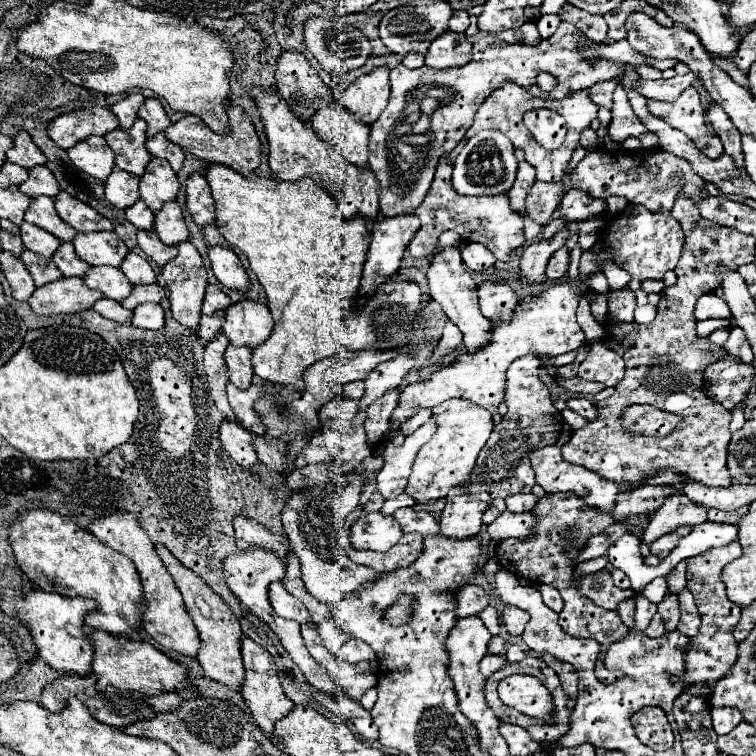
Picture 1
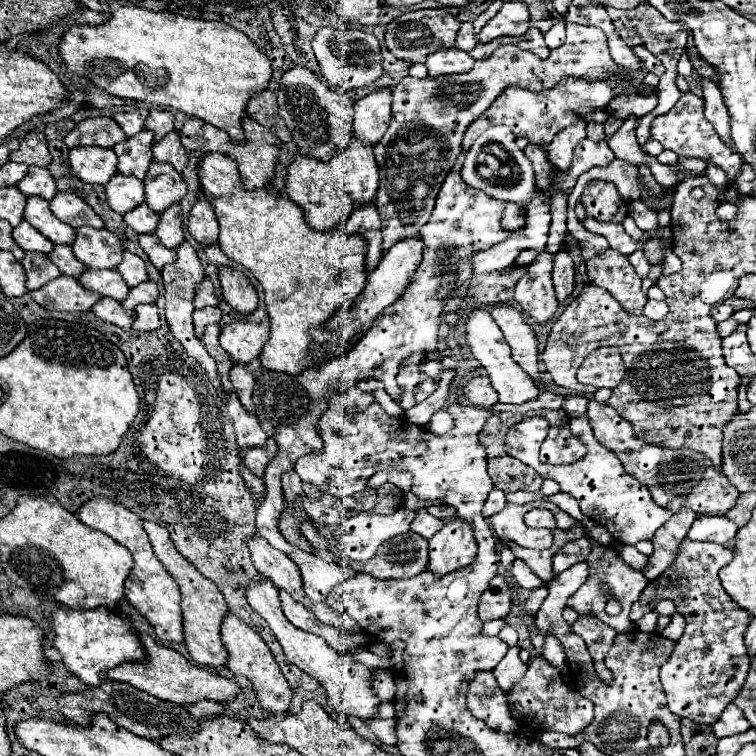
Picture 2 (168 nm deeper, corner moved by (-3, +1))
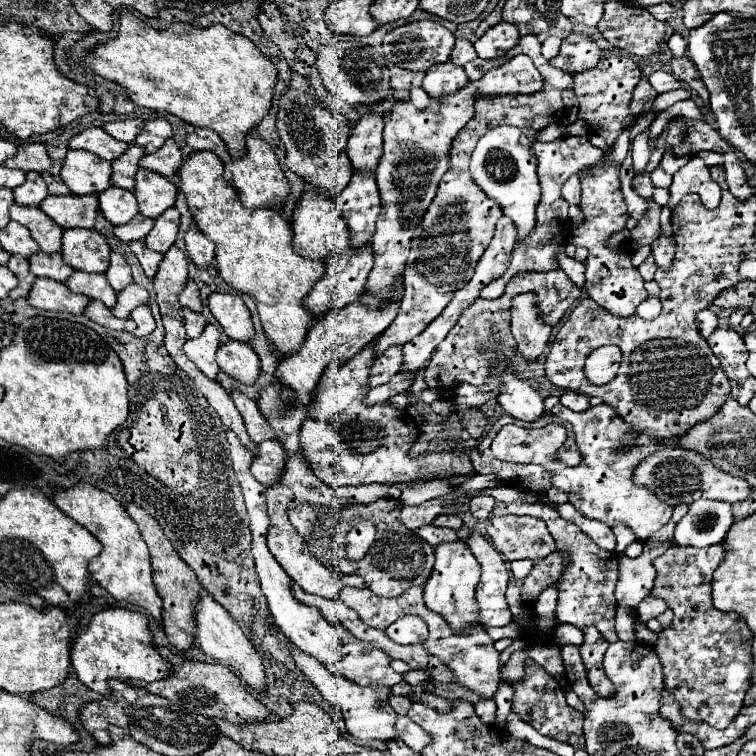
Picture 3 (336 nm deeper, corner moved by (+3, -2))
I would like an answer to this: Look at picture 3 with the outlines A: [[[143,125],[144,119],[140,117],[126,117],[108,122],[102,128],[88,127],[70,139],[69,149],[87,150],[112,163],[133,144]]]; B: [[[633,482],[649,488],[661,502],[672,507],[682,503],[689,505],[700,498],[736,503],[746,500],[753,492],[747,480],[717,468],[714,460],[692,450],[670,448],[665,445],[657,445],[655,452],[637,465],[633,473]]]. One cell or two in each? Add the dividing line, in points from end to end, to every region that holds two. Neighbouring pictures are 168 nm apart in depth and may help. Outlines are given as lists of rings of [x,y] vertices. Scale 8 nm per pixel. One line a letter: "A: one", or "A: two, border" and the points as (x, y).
A: two, border (101, 128), (109, 135), (128, 145)
B: one

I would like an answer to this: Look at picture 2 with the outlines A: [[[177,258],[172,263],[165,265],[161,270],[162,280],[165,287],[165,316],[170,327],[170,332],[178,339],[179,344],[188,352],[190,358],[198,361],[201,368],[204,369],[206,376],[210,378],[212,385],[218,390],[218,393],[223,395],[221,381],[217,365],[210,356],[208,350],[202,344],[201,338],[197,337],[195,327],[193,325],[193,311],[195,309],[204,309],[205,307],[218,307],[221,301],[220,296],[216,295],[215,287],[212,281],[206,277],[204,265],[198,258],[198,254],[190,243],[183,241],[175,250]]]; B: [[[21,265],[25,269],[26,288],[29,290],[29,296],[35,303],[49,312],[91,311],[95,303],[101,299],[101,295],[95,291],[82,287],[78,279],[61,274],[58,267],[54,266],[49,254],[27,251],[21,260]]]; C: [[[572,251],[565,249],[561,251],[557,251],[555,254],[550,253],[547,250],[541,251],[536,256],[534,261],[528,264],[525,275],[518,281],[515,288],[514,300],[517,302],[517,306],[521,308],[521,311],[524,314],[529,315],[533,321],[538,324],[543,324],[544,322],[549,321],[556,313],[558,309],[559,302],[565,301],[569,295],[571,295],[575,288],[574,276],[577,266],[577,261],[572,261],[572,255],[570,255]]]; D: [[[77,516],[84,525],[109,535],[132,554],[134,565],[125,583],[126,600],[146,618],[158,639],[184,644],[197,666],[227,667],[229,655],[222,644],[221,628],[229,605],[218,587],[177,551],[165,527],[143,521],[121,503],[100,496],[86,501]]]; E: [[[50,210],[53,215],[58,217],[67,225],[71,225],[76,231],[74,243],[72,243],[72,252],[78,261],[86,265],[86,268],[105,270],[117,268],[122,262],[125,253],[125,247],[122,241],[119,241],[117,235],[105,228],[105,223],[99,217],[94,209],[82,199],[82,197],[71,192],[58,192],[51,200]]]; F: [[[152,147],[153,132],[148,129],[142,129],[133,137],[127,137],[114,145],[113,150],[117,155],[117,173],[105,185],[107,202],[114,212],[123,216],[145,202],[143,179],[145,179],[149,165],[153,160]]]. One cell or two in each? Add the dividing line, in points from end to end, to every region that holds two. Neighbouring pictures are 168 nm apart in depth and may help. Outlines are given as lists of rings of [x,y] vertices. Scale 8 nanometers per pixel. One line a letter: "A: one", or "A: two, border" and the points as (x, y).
A: two, border (205, 276), (195, 290), (193, 297), (195, 308)
B: two, border (61, 274), (38, 288), (29, 291)
C: two, border (555, 254), (550, 275), (558, 302)
D: two, border (143, 521), (142, 527), (145, 530), (154, 555), (178, 585), (183, 624), (183, 643)
E: two, border (104, 228), (94, 228), (85, 225), (75, 230)
F: two, border (117, 172), (133, 175), (142, 181)

